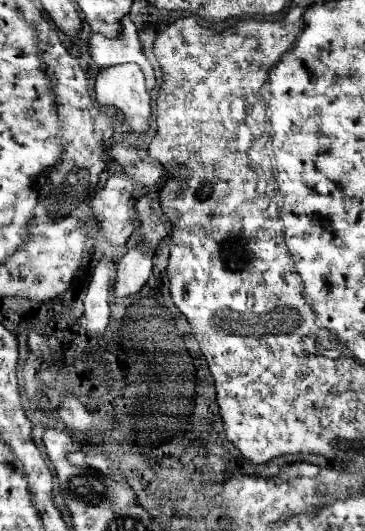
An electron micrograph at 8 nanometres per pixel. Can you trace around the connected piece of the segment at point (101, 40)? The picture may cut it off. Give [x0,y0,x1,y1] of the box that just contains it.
[89,16,155,90]

